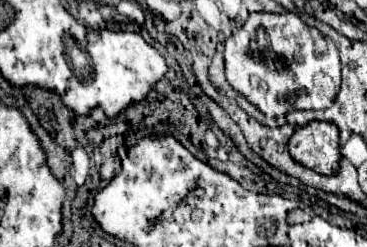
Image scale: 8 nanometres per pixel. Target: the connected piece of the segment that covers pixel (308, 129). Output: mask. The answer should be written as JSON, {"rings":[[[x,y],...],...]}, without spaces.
{"rings":[[[311,121],[305,127],[299,127],[289,139],[291,157],[321,173],[333,175],[339,169],[339,129],[335,123]]]}

